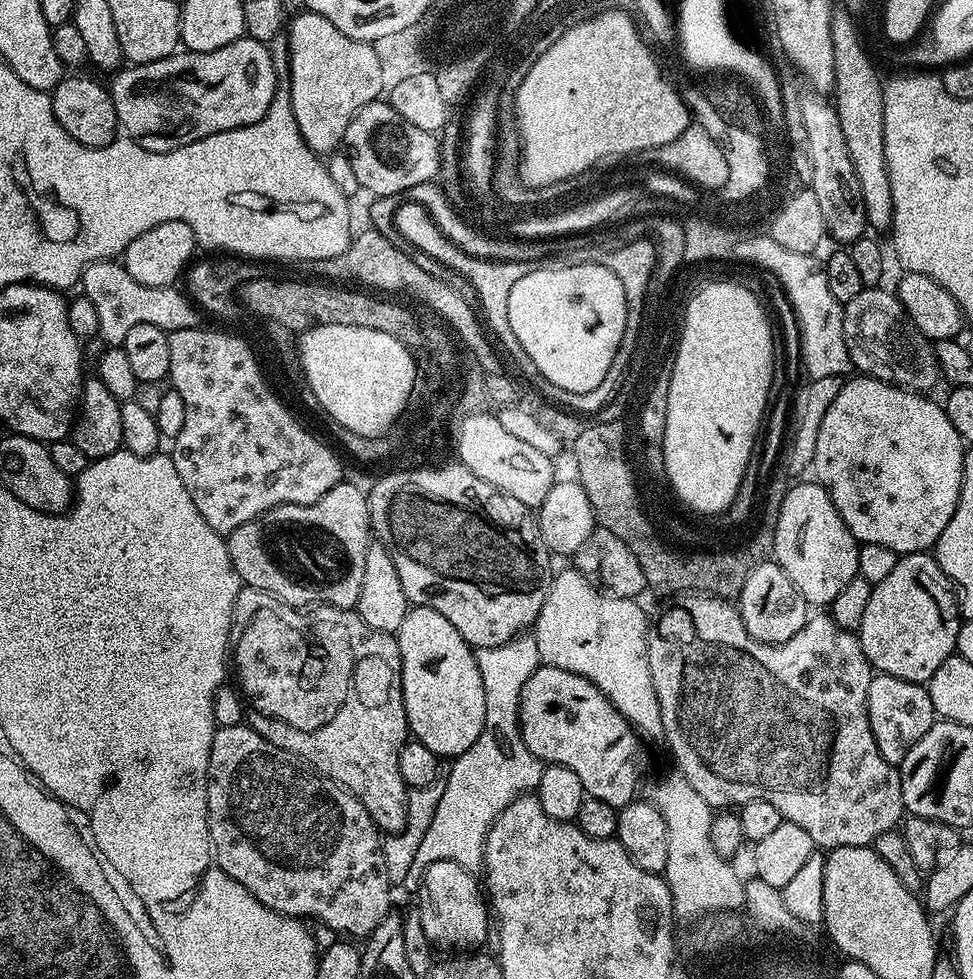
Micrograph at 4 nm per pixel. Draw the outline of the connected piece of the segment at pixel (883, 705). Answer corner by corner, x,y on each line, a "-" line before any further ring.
883,674
873,675
870,682
868,717
874,742
878,742
882,758
897,766
904,761
908,751
920,741
926,730
930,730
930,726
937,719
934,706
930,702
930,694
924,684
906,682
902,678

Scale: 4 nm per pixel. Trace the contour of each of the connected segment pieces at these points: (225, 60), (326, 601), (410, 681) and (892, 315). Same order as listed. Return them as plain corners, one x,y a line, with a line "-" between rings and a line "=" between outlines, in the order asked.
247,36
218,50
180,50
157,62
127,65
117,69
111,76
113,78
108,82
108,89
114,102
116,119
123,131
124,128
127,131
127,137
148,152
169,152
210,134
253,125
269,110
276,86
269,47
=
341,482
326,494
322,494
322,498
318,498
318,502
313,504
283,504
277,508
272,508
269,512
262,513
258,518
254,518
250,522
246,522
246,526
238,526
238,530
227,533
228,553
230,554
230,562
234,566
234,570
240,575
241,581
249,588
257,588
263,592
269,592
271,596
276,596
280,600
286,601
292,607
301,610
307,609
309,606
327,606
329,608
351,608
355,609
358,602
358,594
362,590
362,573
366,570
366,550
370,543
370,525
368,522
368,497
365,489
359,488
356,484
348,484
349,482
=
409,607
406,618
402,618
402,626
394,633
402,662
402,694
404,709
408,719
408,731
422,746
434,750
441,758
461,756
474,742
478,742
478,734
482,734
482,726
486,722
486,690
482,690
482,674
478,674
478,662
471,644
467,644
450,626
447,618
442,618
438,610
=
865,286
862,294
850,298
847,307
856,308
856,320
844,318
839,323
851,367
856,367
857,373
921,394
934,387
936,379
941,379
933,345
909,320
895,291
887,292
884,286

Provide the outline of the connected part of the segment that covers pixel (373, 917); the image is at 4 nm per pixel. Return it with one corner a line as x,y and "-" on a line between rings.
247,723
217,728
214,734
214,742
210,746
210,758
208,759
208,833
212,839
212,855
216,858
216,865
227,876
234,878
234,882
246,886
246,890
250,890
250,894
254,894
254,898
258,898
262,906
280,912
283,916
297,918
313,916
316,922
331,928
336,934
343,934
348,938
356,938
352,936
367,938
382,922
382,918
386,918
389,912
393,911
394,885
388,877
386,848
382,843
382,833
370,818
370,814
366,814
363,806
342,785
335,784
328,777
321,776
319,772
309,768
293,752
287,752
274,746
274,742
262,738
262,734
255,732

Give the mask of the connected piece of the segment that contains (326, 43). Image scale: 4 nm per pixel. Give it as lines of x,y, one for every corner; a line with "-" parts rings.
300,10
296,17
291,17
290,23
287,25
286,33
289,40
289,62
290,62
290,102
294,106
294,122
298,122
298,130
302,134
302,138
306,142
306,146
310,146
310,150
317,156
324,158
329,154
337,151
343,145
344,135
346,134
346,126
350,126
350,122
354,118
354,114
358,114
358,110
362,110
362,106
366,106
372,100
381,99
380,91
382,90
382,71
381,63
378,60
371,43
366,40
355,40
346,34
342,34
342,30
338,30
338,26
334,26
334,22
330,22
326,18
322,18
322,14
317,12
309,12

